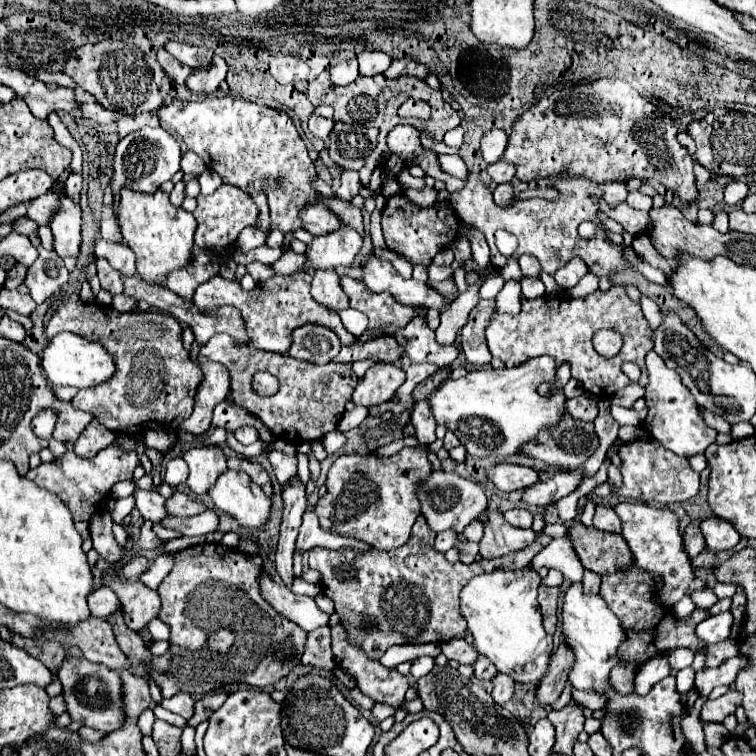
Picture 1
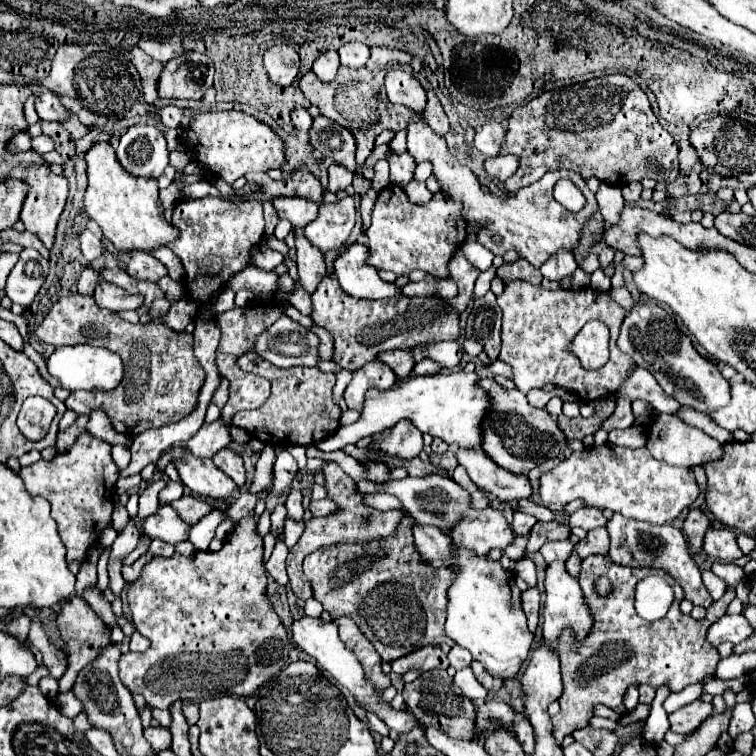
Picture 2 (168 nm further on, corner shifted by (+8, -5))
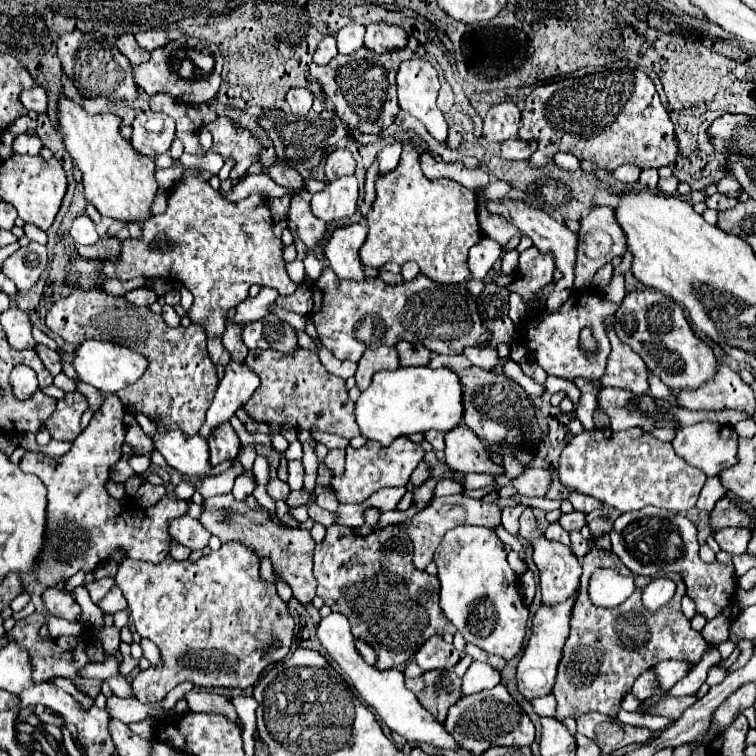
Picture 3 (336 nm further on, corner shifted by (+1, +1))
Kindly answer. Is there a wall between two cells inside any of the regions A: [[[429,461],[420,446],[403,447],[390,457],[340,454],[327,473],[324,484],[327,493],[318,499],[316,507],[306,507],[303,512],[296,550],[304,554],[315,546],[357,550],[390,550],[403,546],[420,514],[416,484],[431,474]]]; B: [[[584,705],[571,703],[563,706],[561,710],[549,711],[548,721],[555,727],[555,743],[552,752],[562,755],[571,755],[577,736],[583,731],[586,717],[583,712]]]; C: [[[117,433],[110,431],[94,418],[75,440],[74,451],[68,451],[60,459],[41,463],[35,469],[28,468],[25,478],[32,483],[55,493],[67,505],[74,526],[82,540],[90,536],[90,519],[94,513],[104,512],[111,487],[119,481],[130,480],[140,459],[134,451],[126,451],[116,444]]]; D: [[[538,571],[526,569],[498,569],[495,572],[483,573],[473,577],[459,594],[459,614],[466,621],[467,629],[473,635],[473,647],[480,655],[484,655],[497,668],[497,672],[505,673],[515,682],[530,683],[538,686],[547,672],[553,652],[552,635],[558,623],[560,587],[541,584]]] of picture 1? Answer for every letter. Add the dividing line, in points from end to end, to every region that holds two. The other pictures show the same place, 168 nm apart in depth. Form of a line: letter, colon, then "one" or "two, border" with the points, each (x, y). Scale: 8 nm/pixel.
A: two, border (314, 508), (317, 522), (323, 529), (361, 540), (370, 547)
B: one
C: two, border (115, 442), (105, 446), (89, 457), (79, 456), (73, 451)
D: two, border (540, 583), (537, 587), (537, 602), (541, 614), (541, 624), (544, 630), (551, 636)

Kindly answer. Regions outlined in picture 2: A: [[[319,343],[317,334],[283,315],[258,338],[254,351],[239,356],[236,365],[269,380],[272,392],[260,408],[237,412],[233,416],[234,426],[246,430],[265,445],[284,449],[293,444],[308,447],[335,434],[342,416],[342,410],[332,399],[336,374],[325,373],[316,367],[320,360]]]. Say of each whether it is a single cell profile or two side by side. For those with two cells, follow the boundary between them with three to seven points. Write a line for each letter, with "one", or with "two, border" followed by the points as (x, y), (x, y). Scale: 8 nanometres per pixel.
A: two, border (254, 351), (278, 367), (287, 368), (295, 365), (316, 367)

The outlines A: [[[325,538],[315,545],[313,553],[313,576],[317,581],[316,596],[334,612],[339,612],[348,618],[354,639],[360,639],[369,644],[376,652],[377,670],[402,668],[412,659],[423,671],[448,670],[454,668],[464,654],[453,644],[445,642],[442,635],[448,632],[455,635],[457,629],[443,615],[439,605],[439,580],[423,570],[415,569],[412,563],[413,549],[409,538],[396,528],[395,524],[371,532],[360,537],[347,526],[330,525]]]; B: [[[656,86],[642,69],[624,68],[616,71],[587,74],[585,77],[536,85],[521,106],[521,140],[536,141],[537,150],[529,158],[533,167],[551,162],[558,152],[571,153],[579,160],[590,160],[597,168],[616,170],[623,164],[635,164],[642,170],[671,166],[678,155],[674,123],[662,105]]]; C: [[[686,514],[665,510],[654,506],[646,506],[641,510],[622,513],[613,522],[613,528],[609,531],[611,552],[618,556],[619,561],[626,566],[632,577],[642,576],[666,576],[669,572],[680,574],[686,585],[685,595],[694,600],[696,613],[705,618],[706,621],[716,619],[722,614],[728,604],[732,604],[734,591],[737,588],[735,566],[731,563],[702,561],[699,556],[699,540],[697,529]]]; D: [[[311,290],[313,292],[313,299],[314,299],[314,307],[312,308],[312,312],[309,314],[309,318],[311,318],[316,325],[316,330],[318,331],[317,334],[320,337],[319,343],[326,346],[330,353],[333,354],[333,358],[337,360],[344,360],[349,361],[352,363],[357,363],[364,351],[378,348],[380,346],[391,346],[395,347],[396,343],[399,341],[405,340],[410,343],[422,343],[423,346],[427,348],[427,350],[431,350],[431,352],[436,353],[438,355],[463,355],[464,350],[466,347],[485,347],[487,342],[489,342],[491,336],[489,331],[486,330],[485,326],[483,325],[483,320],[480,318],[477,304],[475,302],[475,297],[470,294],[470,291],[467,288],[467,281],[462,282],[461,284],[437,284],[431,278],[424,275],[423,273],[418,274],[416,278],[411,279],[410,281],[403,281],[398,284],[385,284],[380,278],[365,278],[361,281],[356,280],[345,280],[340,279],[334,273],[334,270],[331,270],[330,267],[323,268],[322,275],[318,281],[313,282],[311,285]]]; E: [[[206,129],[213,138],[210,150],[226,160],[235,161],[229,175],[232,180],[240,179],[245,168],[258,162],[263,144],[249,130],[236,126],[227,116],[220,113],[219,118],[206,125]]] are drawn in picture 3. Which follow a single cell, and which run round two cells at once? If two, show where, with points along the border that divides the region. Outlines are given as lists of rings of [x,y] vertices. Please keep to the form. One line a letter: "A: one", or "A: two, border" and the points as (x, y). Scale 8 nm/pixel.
A: two, border (441, 635), (432, 635), (417, 650), (413, 658)
B: one
C: one
D: one
E: one

